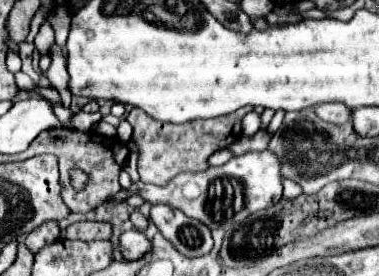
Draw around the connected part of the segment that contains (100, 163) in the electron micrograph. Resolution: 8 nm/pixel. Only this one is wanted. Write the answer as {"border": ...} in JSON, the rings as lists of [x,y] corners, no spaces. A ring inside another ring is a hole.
{"border":[[[57,128],[57,130],[45,130],[41,132],[33,144],[23,152],[23,154],[41,154],[41,152],[49,152],[55,154],[59,160],[59,182],[61,182],[61,196],[65,200],[65,204],[71,208],[71,212],[91,212],[93,208],[97,208],[99,204],[107,202],[109,196],[115,196],[121,186],[119,186],[119,172],[125,164],[125,158],[129,154],[127,146],[119,140],[119,138],[107,138],[95,132],[79,132],[79,130],[65,130],[65,128]],[[71,168],[81,168],[89,174],[89,182],[85,186],[83,192],[75,192],[69,184],[69,170]]]}

